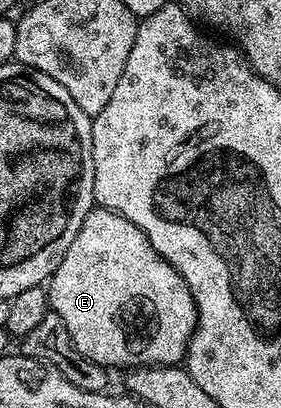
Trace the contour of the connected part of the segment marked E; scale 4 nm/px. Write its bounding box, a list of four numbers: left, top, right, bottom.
[46,208,196,368]

